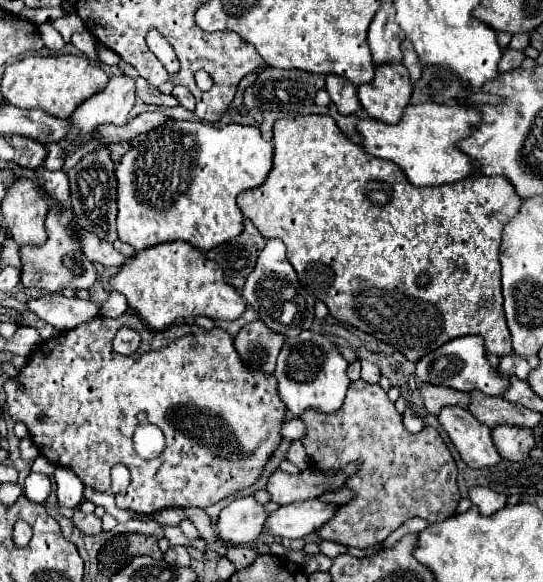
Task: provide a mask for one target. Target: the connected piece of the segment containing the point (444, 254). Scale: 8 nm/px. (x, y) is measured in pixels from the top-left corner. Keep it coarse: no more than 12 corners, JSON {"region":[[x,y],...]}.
{"region":[[277,119],[237,205],[329,313],[409,361],[509,355],[505,177],[411,187]]}

